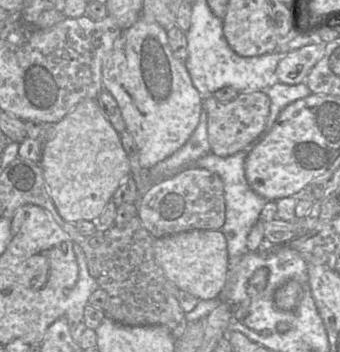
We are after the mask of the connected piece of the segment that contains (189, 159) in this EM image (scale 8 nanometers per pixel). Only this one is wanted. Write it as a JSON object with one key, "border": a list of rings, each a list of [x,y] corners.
{"border":[[[202,109],[198,126],[189,140],[174,154],[149,169],[148,177],[151,183],[172,177],[182,169],[195,165],[201,157],[210,152],[207,133],[207,113],[205,109]]]}

